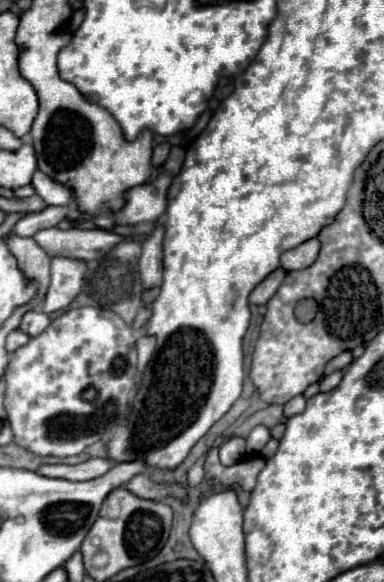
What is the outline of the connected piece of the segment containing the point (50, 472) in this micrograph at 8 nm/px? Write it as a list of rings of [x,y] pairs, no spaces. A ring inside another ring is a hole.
[[[90,459],[80,465],[42,465],[36,469],[36,473],[44,477],[58,477],[58,479],[70,479],[70,481],[88,481],[104,475],[112,467],[112,461],[108,459]]]

